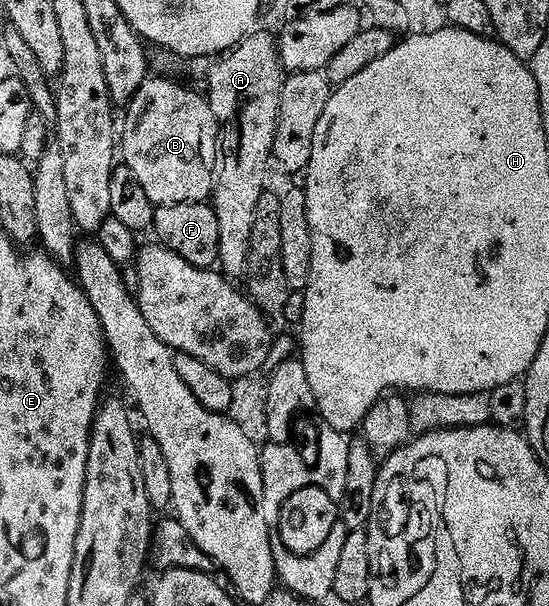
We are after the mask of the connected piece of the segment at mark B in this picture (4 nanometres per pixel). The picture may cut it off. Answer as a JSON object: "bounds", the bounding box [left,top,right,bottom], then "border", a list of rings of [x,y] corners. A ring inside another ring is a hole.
{"bounds":[121,78,221,206],"border":[[[148,78],[137,94],[126,105],[127,117],[121,120],[121,160],[133,174],[137,174],[145,194],[156,206],[174,204],[202,204],[212,199],[219,167],[221,145],[219,123],[211,109],[211,101],[202,91],[194,92],[171,80]]]}

